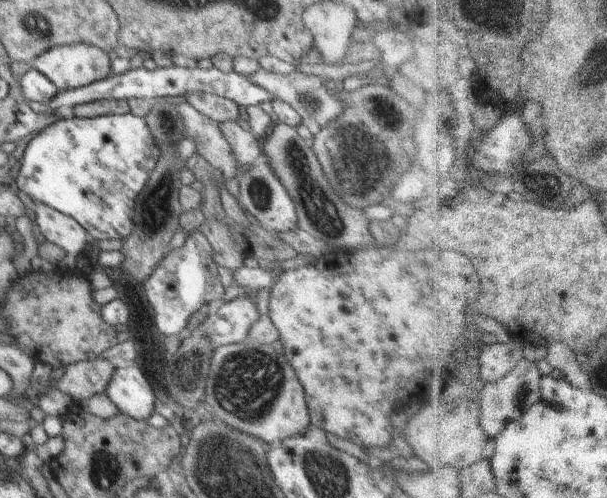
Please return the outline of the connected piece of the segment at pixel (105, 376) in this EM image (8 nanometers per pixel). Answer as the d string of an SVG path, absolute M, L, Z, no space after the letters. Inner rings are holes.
M103 357L70 364L61 379L45 381L44 387L57 387L73 400L85 400L106 391L118 365Z

